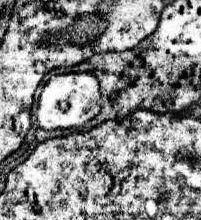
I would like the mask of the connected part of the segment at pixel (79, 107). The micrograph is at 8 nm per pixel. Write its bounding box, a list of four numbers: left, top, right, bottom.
[37,73,101,129]

